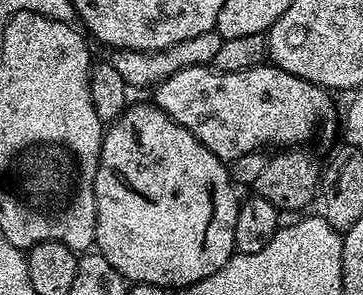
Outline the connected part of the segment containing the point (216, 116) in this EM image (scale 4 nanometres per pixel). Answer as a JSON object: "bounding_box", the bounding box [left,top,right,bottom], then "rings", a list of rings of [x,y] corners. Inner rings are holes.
{"bounding_box":[155,62,333,162],"rings":[[[266,62],[251,70],[238,72],[218,72],[212,66],[203,68],[184,68],[171,74],[156,85],[155,103],[162,108],[176,124],[191,130],[203,146],[211,150],[226,162],[240,158],[243,154],[251,154],[268,149],[268,144],[281,144],[277,146],[305,146],[309,139],[320,130],[324,124],[333,120],[333,100],[326,89],[317,84],[307,82],[295,74],[287,74],[287,70],[278,68]]]}

